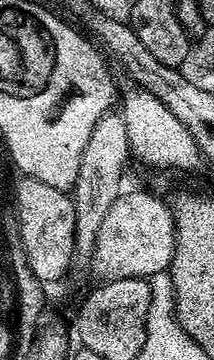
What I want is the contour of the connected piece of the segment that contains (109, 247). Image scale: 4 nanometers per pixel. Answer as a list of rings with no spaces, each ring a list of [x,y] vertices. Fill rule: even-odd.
[[[126,189],[111,204],[107,216],[103,216],[103,225],[95,240],[91,274],[107,282],[124,278],[148,280],[155,274],[164,274],[173,259],[176,239],[177,224],[173,221],[170,203],[145,190]]]

